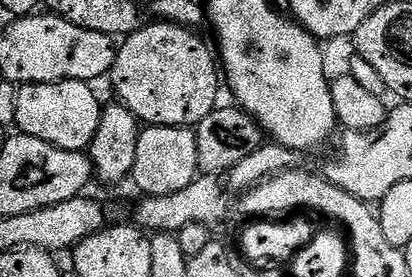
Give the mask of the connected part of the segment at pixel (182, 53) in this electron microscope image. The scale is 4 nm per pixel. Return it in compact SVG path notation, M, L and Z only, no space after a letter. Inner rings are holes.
M168 23L153 24L157 25L142 24L120 42L111 70L116 100L146 126L196 127L218 104L218 58L194 30Z

